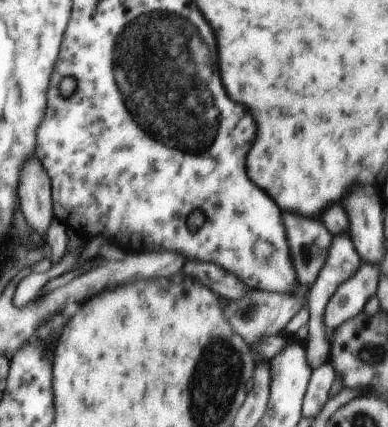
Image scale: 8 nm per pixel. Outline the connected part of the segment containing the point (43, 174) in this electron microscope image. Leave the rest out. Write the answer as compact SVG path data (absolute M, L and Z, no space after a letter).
M29 159L29 167L25 167L25 187L21 187L21 211L25 213L29 225L41 235L47 233L53 217L56 217L56 215L53 215L54 203L51 178L39 159Z

